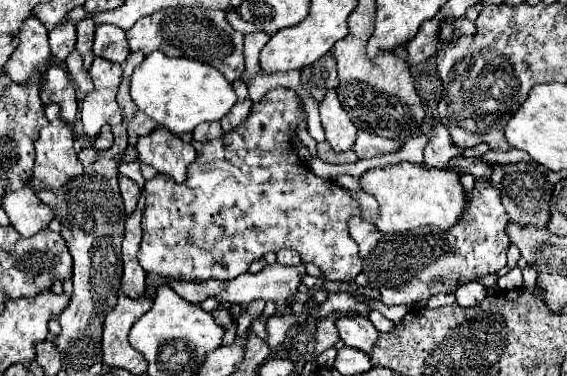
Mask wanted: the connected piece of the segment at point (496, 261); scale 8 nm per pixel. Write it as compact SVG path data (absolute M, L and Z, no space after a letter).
M476 180L474 190L468 194L468 210L462 216L462 220L450 228L448 232L438 228L418 228L410 230L406 234L384 234L378 232L372 224L364 222L362 218L350 218L350 236L360 248L360 258L364 262L364 274L368 276L370 284L382 294L380 300L386 306L398 306L398 304L414 304L420 300L428 300L434 294L440 292L454 292L460 284L466 284L470 280L476 280L482 274L494 274L500 268L506 266L506 250L510 246L510 238L506 234L508 216L500 202L498 188L490 186L490 182Z

